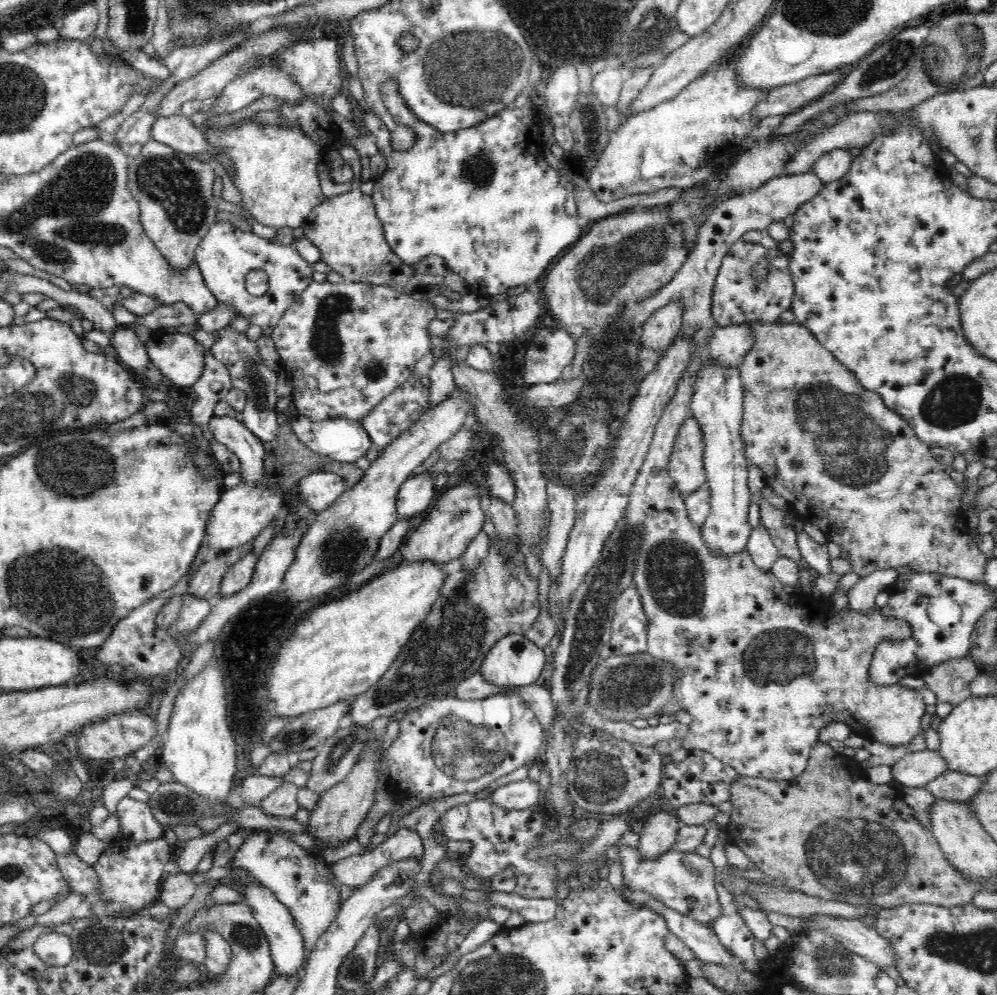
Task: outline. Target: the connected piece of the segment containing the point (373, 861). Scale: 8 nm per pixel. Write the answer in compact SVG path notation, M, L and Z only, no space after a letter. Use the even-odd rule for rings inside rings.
M400 827L386 841L371 851L340 859L331 865L332 873L339 885L355 889L372 880L372 876L391 862L414 857L422 860L424 846L420 835L408 827Z

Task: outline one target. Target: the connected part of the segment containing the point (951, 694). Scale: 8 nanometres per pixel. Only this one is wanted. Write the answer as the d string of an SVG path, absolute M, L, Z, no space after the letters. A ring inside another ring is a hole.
M968 654L932 667L923 680L936 694L937 702L948 702L955 707L972 696L970 683L981 671L981 665Z

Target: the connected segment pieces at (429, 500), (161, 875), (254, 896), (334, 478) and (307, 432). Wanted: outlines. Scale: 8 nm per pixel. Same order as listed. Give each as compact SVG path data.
M432 470L420 475L412 474L402 484L396 501L396 512L399 520L414 518L417 514L428 510L434 503L435 474Z
M164 836L146 842L133 842L121 838L110 844L100 854L98 862L93 867L103 889L99 895L101 900L122 905L120 909L124 908L131 913L154 905L159 899L161 884L167 875L164 866L170 860L171 853Z
M232 860L227 863L227 866L232 871L232 874L229 875L230 879L234 880L236 886L244 888L242 890L244 903L254 913L254 919L258 921L258 925L262 928L262 933L268 939L268 943L270 943L270 953L272 954L272 961L275 964L278 976L286 976L288 978L292 974L298 974L300 977L302 970L305 968L307 957L305 955L304 938L302 937L302 933L294 925L295 919L292 917L292 914L284 904L281 904L276 899L276 896L269 889L266 889L246 870L233 866Z
M316 471L299 480L298 494L302 502L313 510L313 514L320 514L332 506L345 490L348 489L341 476L329 471Z
M294 415L289 418L289 423L292 426L294 435L309 450L329 457L336 462L355 464L359 458L367 456L370 445L373 443L363 428L362 422L348 420L346 418L334 418L324 422L311 422L308 418L300 418L300 415Z

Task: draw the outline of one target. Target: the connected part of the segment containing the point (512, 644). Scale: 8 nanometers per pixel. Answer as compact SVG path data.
M512 633L502 637L490 649L479 671L482 673L485 682L492 686L502 686L503 688L510 688L510 686L528 686L536 683L538 678L540 678L542 668L544 668L544 662L543 649L528 640L525 635Z

